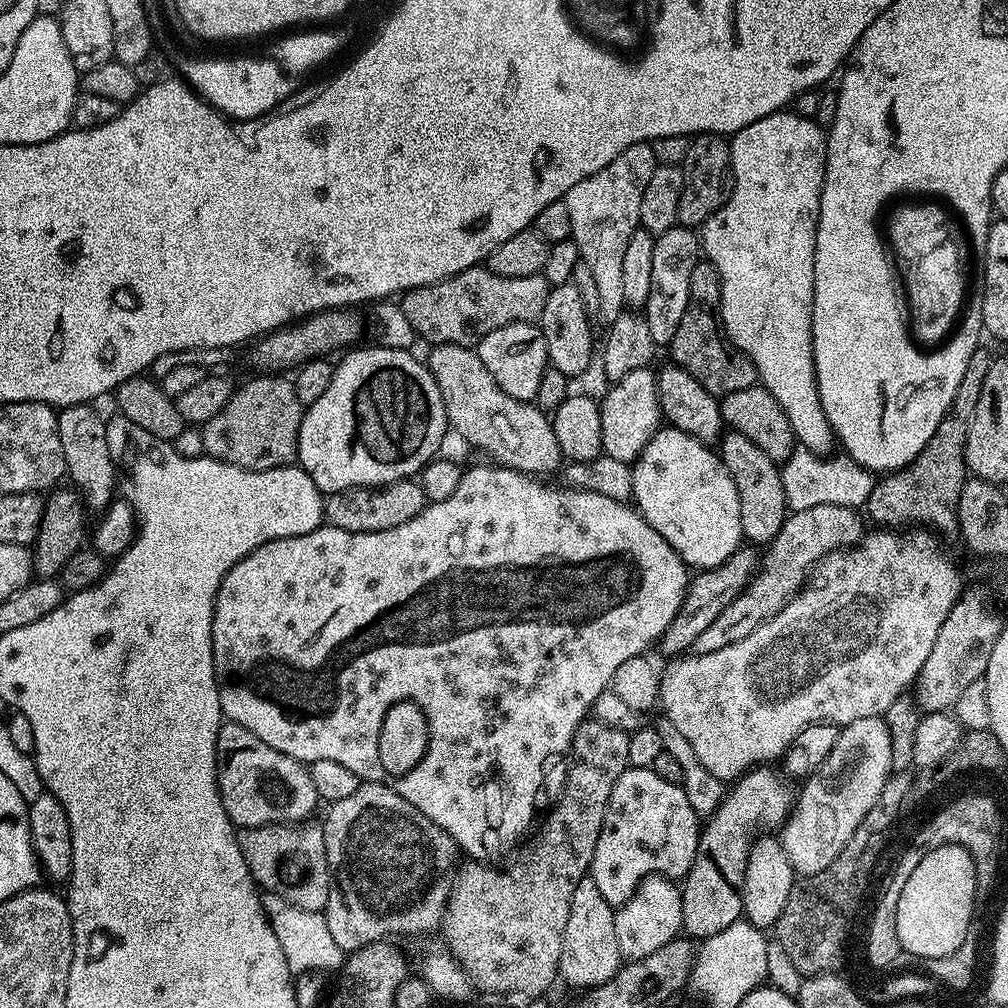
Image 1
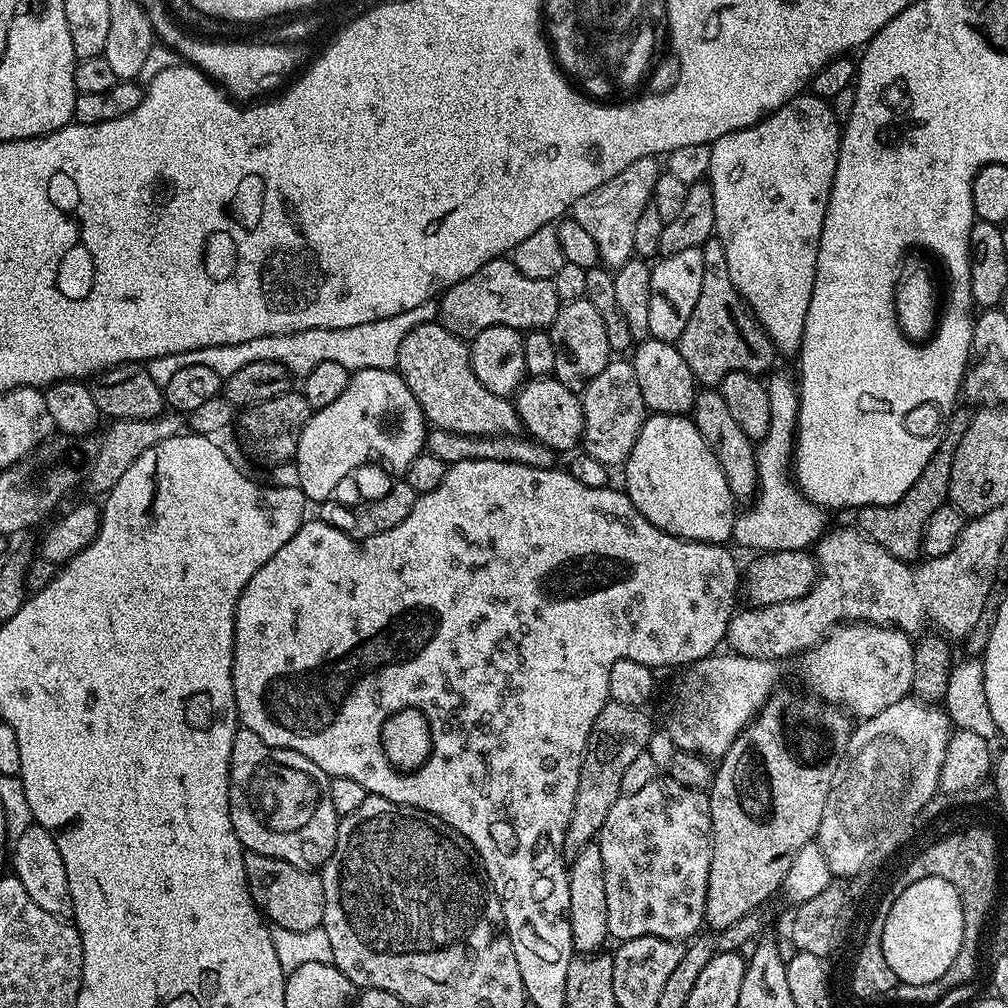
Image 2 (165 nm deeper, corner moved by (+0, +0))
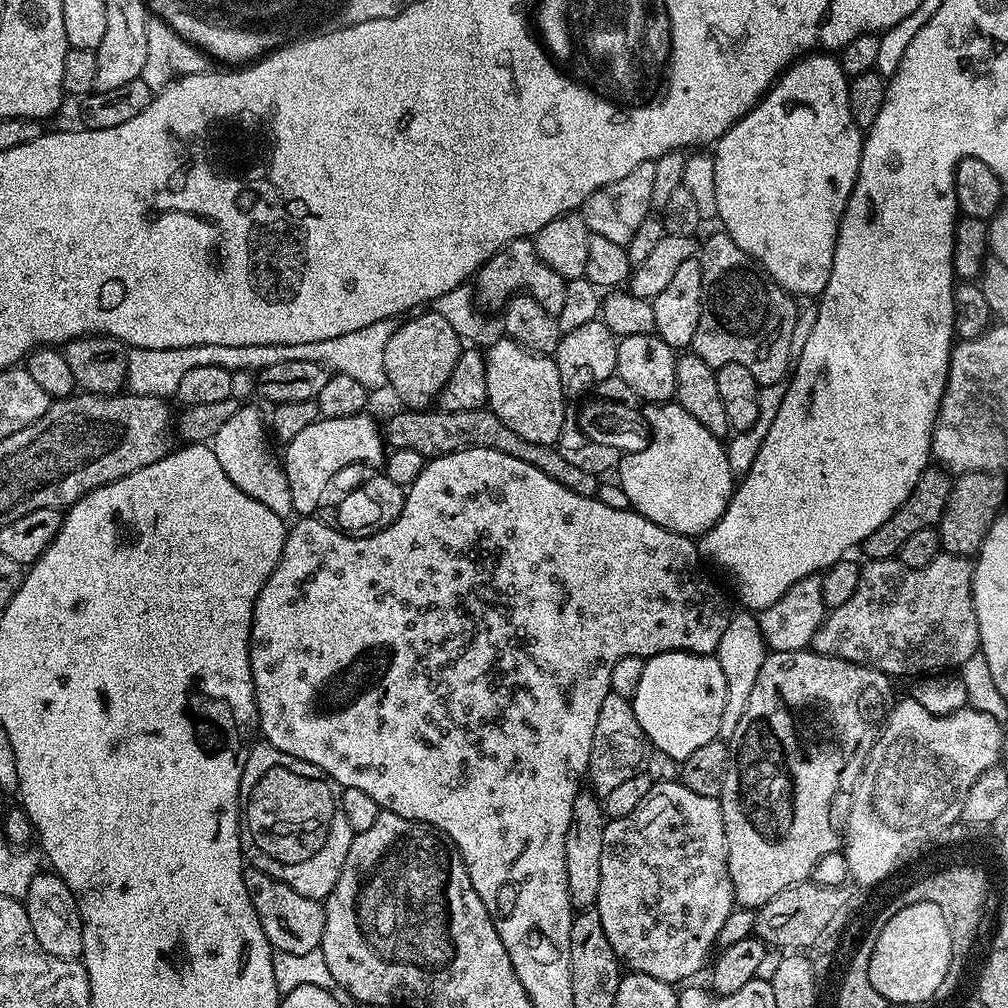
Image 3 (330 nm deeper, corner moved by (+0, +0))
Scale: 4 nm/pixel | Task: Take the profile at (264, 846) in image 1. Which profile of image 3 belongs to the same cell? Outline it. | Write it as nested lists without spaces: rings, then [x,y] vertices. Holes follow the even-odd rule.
[[[251,866],[244,869],[244,881],[246,894],[250,894],[250,902],[262,922],[262,930],[275,951],[310,954],[319,949],[326,926],[324,905],[321,901],[306,898],[298,894],[298,890],[290,890],[286,882],[278,882],[278,878]]]

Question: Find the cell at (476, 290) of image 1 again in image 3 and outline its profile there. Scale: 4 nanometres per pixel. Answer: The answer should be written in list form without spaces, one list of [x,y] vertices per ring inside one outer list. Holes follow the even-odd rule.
[[[528,238],[512,240],[502,250],[491,253],[474,277],[474,291],[479,307],[484,310],[503,309],[511,296],[527,294],[555,317],[566,302],[566,281],[562,278],[562,274],[550,270],[546,262],[536,257],[535,243]]]

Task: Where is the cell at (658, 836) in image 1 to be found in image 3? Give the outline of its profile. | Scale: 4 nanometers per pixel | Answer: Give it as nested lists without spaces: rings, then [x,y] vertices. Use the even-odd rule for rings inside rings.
[[[679,779],[659,780],[653,783],[650,794],[626,814],[626,818],[608,820],[602,834],[602,883],[598,885],[598,898],[594,905],[598,918],[602,918],[602,930],[606,930],[606,938],[610,938],[610,946],[614,946],[614,954],[620,959],[625,969],[642,974],[650,974],[650,978],[658,978],[662,982],[673,986],[679,985],[679,980],[688,980],[704,963],[709,963],[714,952],[714,945],[718,938],[718,930],[730,918],[733,908],[737,907],[734,886],[730,882],[728,873],[728,855],[726,854],[726,830],[722,826],[722,810],[720,801],[715,796],[694,794]]]

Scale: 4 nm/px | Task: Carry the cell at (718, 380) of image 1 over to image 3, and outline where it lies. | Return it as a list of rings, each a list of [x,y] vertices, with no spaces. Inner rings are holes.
[[[719,231],[710,233],[705,240],[702,240],[698,248],[698,259],[702,266],[702,314],[698,314],[698,330],[694,330],[694,338],[690,345],[691,351],[695,352],[698,358],[702,358],[702,362],[706,362],[714,370],[721,368],[723,364],[738,362],[738,366],[746,366],[746,370],[750,370],[750,374],[754,374],[756,383],[761,386],[781,383],[789,375],[790,365],[793,363],[790,358],[790,334],[794,331],[797,301],[782,284],[774,282],[774,278],[770,278],[768,270],[761,266],[760,261],[754,259],[750,254],[746,254],[746,250],[742,250],[738,246],[738,242],[734,242],[734,238],[728,236],[727,231]]]

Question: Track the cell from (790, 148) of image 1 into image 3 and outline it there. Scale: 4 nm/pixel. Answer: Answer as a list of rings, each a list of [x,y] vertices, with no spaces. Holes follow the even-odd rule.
[[[816,50],[811,54],[801,55],[792,61],[780,73],[775,84],[768,89],[766,98],[761,99],[751,113],[742,117],[729,132],[724,133],[718,141],[718,147],[712,156],[714,162],[714,194],[716,195],[716,216],[721,220],[730,238],[738,242],[746,254],[760,261],[761,266],[768,270],[774,282],[782,284],[796,298],[816,298],[824,291],[826,282],[830,280],[830,266],[834,256],[836,235],[840,229],[840,219],[844,213],[846,202],[854,190],[854,182],[858,178],[858,162],[862,158],[862,146],[865,133],[854,122],[848,105],[848,82],[850,77],[844,73],[839,59],[824,50]]]

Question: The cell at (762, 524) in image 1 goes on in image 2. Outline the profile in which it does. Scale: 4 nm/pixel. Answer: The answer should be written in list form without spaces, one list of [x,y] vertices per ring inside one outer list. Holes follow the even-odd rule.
[[[712,386],[701,387],[694,398],[690,418],[698,426],[698,434],[702,434],[702,438],[706,438],[706,442],[714,450],[714,458],[718,458],[718,466],[722,466],[722,474],[726,474],[726,486],[730,486],[733,500],[751,501],[758,486],[756,444],[746,438],[746,433],[738,427],[738,422],[734,422],[730,410],[726,410],[726,401],[722,399],[720,391]]]

